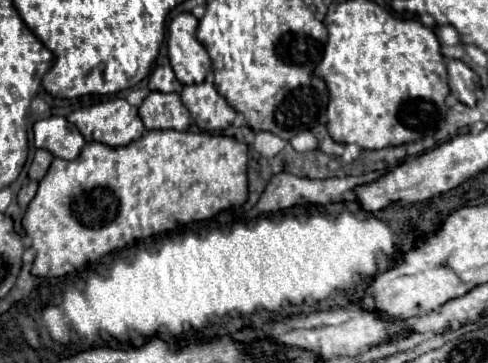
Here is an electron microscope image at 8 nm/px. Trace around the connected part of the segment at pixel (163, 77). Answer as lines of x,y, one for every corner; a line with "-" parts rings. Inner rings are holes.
160,65
160,67
154,67
154,71
150,73
148,87
150,87
150,91
164,91
164,93
176,91
176,93
180,93
184,85
176,79
170,65

